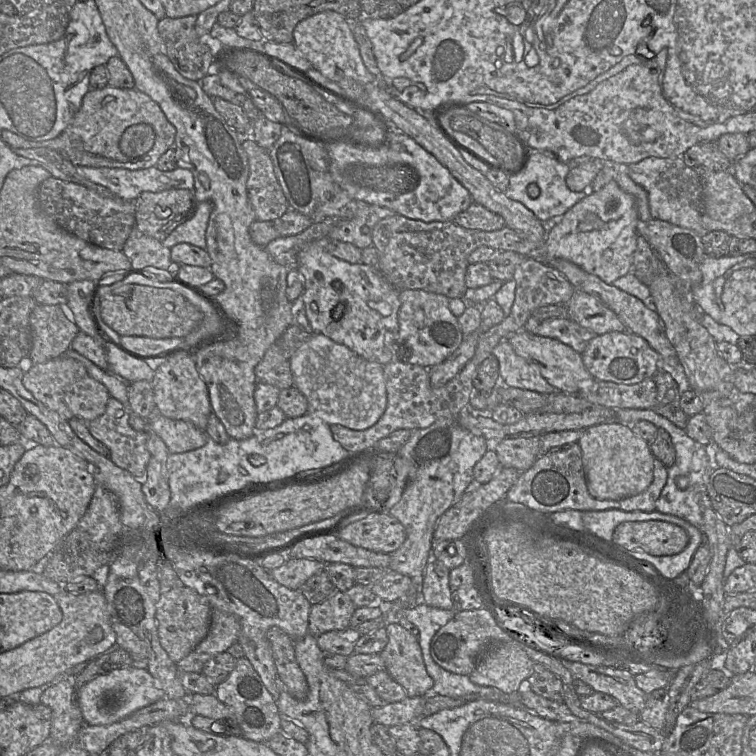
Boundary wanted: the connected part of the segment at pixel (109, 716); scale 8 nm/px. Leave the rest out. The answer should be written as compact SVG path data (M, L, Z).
M138 664L113 670L87 682L76 690L76 702L84 724L108 725L120 721L135 711L165 698L148 670Z

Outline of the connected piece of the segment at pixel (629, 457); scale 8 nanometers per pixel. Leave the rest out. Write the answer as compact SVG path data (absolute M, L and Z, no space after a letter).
M602 423L582 431L578 444L582 450L582 464L588 492L599 500L620 500L645 491L653 480L655 457L648 442L635 435L630 424Z

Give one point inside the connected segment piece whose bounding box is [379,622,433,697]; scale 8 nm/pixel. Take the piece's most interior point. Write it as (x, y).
(402, 656)

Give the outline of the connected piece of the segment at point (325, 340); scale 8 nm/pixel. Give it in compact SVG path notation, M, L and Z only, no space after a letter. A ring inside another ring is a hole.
M312 334L291 356L290 368L293 386L307 399L307 412L328 425L339 424L352 430L365 430L385 412L387 392L384 366L366 360L325 335Z

